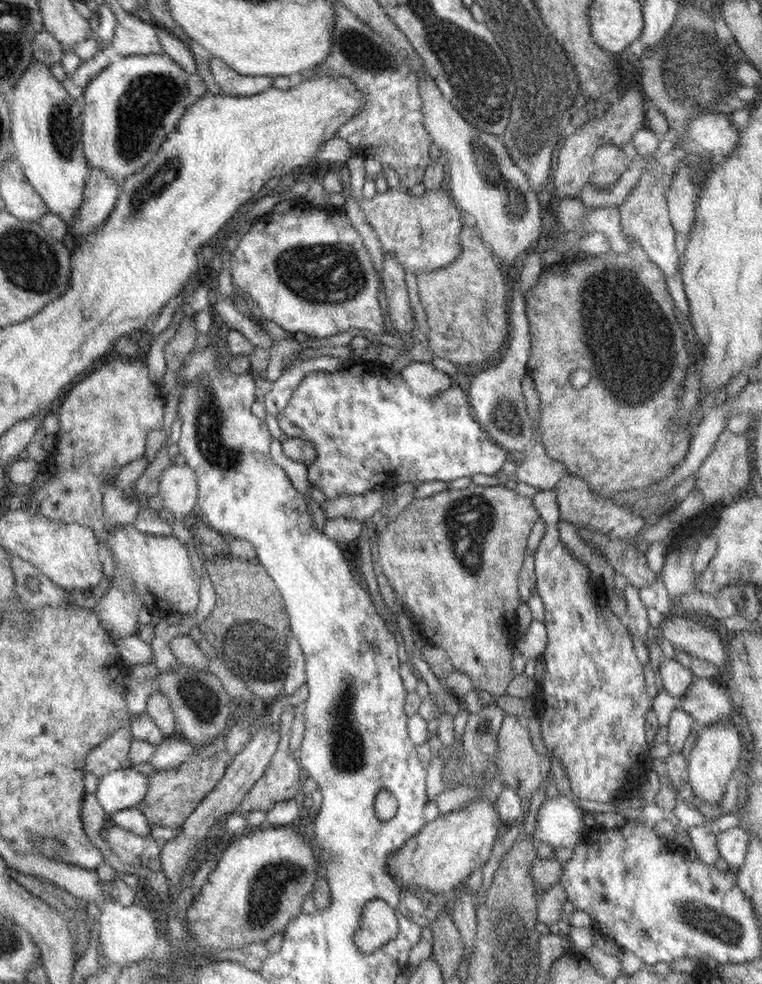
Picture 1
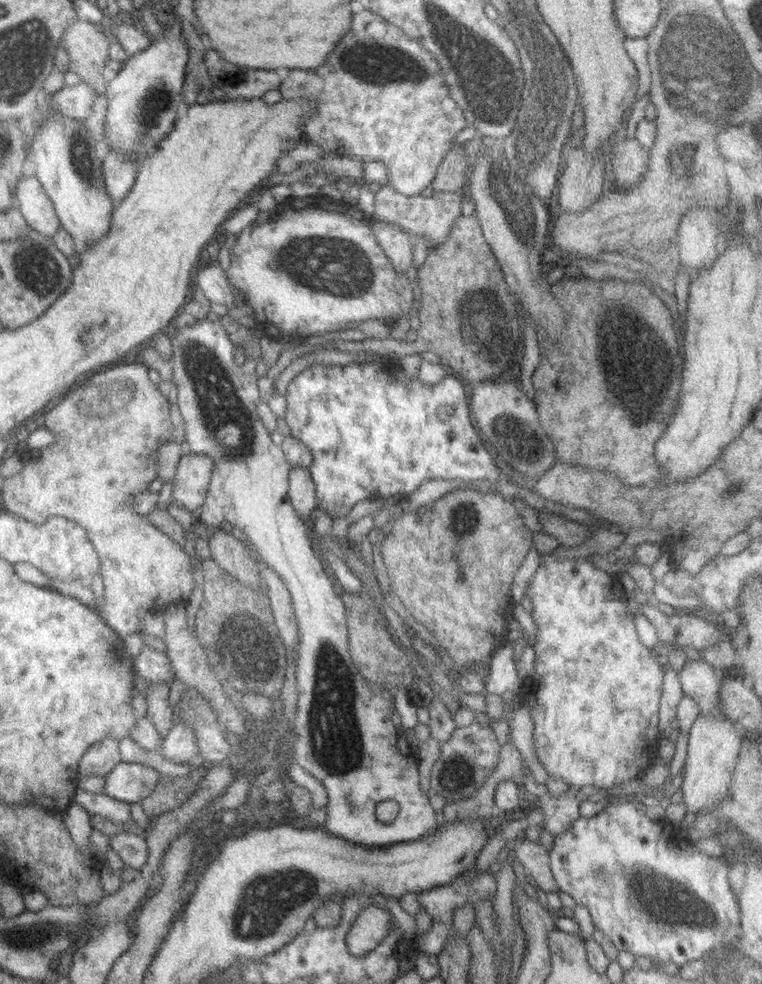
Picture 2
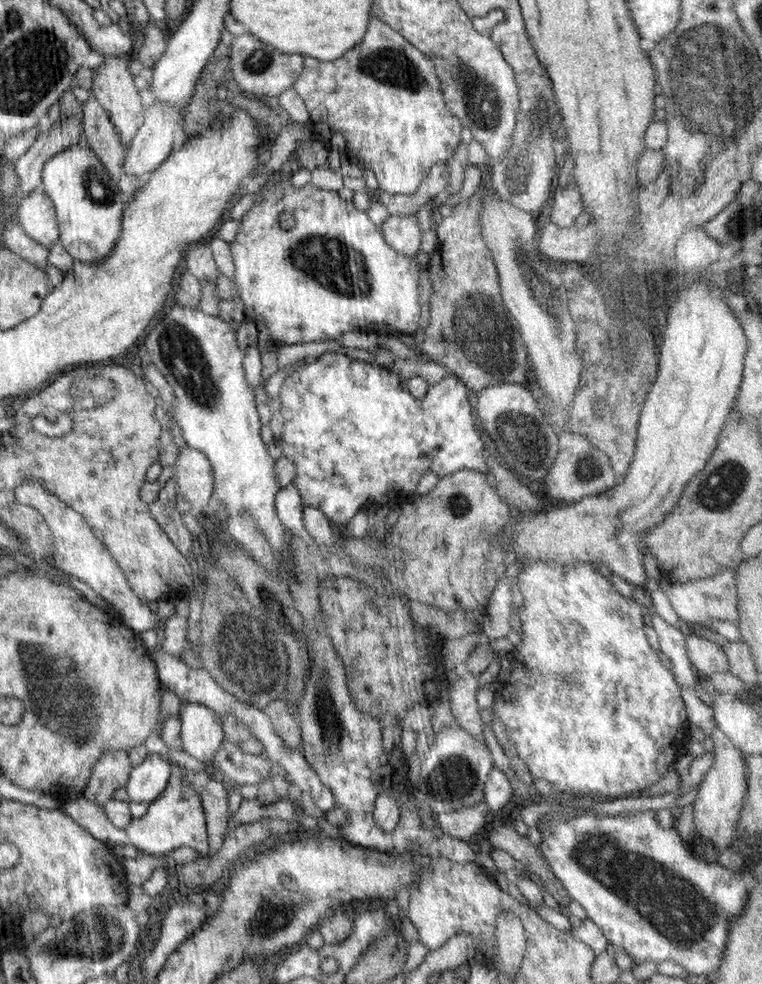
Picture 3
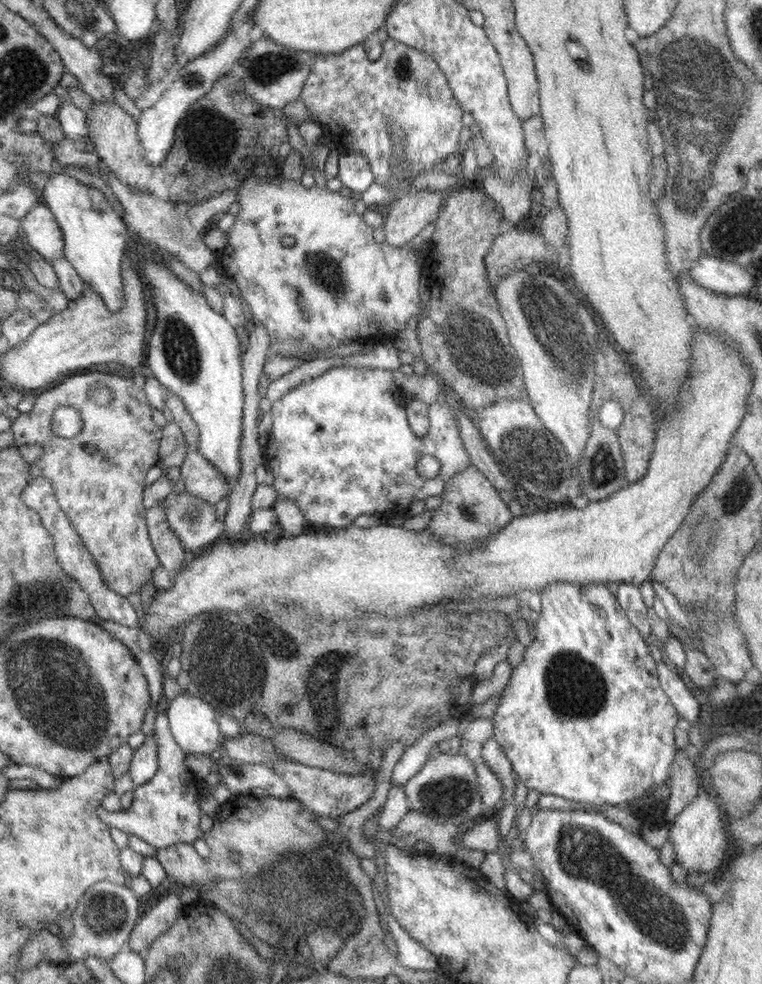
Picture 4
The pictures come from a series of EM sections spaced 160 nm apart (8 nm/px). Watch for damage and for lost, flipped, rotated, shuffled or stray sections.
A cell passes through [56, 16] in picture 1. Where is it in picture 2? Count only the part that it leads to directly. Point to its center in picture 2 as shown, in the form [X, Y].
[88, 48]

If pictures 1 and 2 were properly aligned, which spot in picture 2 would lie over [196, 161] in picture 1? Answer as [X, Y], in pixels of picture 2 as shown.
[195, 162]

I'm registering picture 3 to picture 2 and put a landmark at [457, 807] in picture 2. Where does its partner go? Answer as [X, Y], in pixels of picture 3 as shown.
[454, 805]

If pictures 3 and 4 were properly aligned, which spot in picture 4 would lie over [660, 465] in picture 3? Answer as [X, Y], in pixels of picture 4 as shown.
[672, 472]

